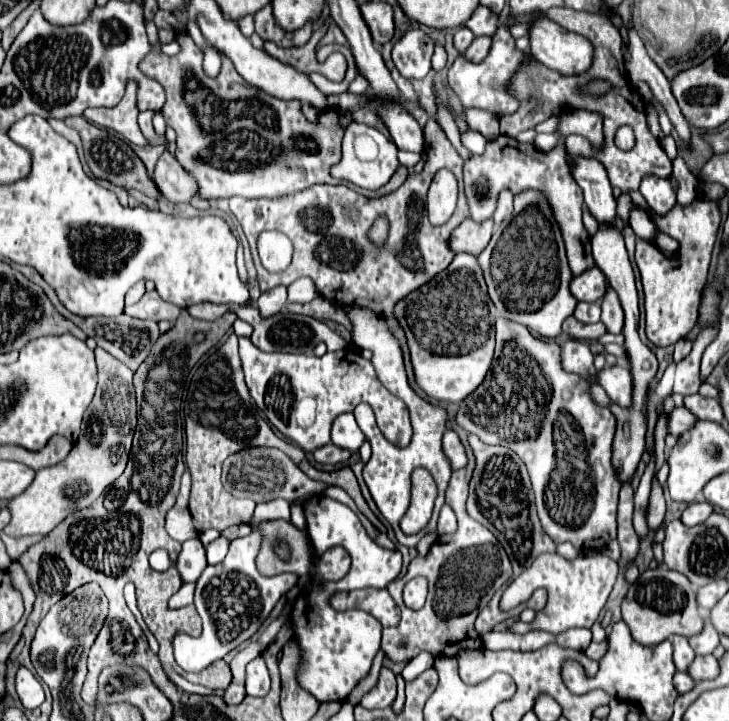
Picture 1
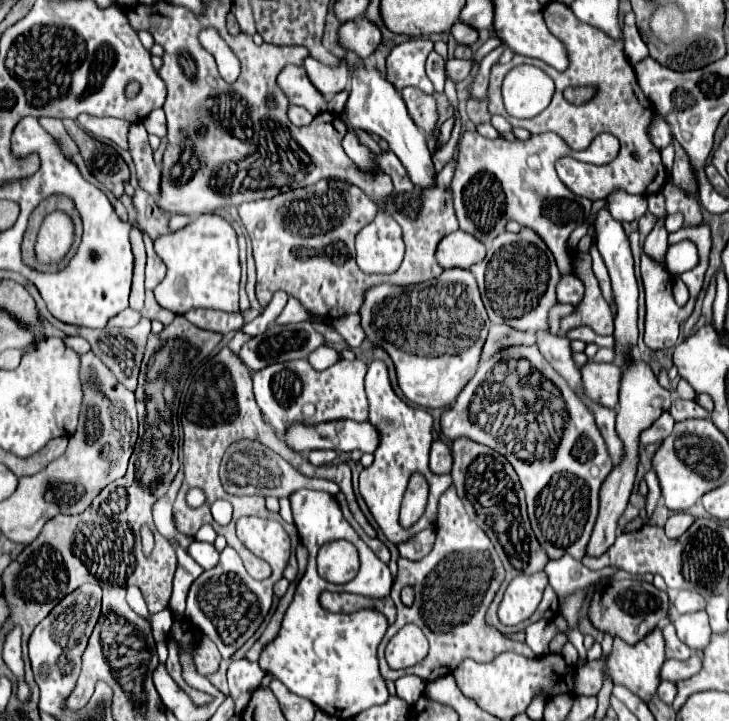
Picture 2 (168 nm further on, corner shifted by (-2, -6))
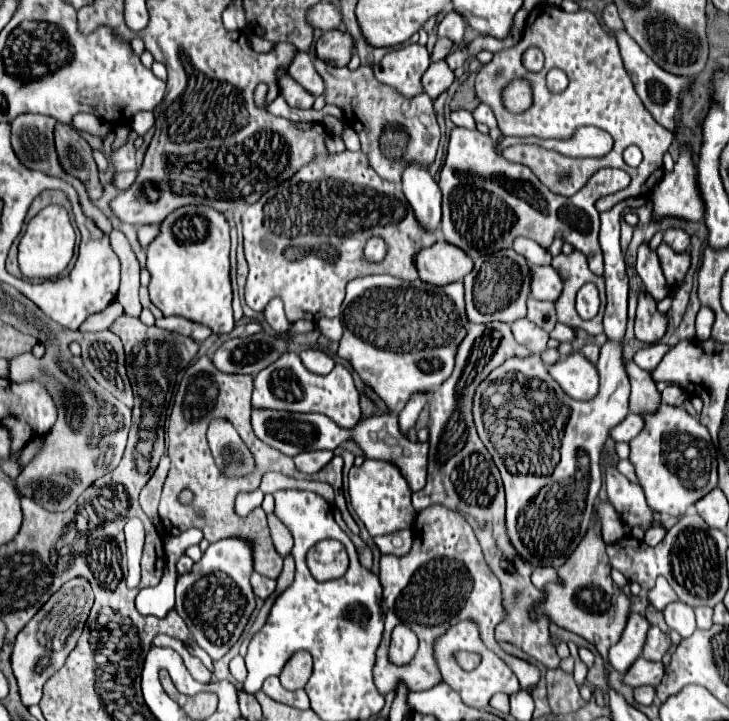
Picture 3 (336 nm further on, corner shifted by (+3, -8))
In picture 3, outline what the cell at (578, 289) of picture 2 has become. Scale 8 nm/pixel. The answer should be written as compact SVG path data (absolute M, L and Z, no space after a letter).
M534 266L530 268L530 296L536 300L550 300L558 298L562 292L562 278L558 278L558 272L552 266Z

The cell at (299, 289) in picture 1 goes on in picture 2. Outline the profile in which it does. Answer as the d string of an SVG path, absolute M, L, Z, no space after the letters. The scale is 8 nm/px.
M289 296L289 302L285 306L285 310L281 312L281 316L277 318L279 324L291 324L291 322L303 322L303 320L309 320L311 314L307 314L303 308L303 304L297 302L297 298Z

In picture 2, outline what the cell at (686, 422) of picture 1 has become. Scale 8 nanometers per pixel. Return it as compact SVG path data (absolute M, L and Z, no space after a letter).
M663 412L661 418L659 418L647 432L643 432L641 444L647 446L647 444L653 444L653 442L663 442L667 436L671 436L673 426L675 426L673 416L671 416L669 412Z

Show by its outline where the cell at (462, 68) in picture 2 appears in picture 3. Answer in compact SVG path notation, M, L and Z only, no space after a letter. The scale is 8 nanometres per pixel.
M444 60L432 62L422 76L422 88L430 98L436 98L442 92L446 92L452 82L454 82L454 72L448 68Z

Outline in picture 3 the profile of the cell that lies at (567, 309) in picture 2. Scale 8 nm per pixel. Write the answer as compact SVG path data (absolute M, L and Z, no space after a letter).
M528 298L528 318L534 320L546 332L550 332L554 328L554 324L558 322L556 314L554 314L554 304L552 302L534 300L534 298Z

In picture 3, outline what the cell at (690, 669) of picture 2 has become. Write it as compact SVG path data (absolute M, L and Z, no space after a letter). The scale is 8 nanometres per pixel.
M642 656L636 658L636 662L622 674L624 684L636 688L636 686L658 686L658 682L662 680L662 670L664 664L662 662L646 662Z

